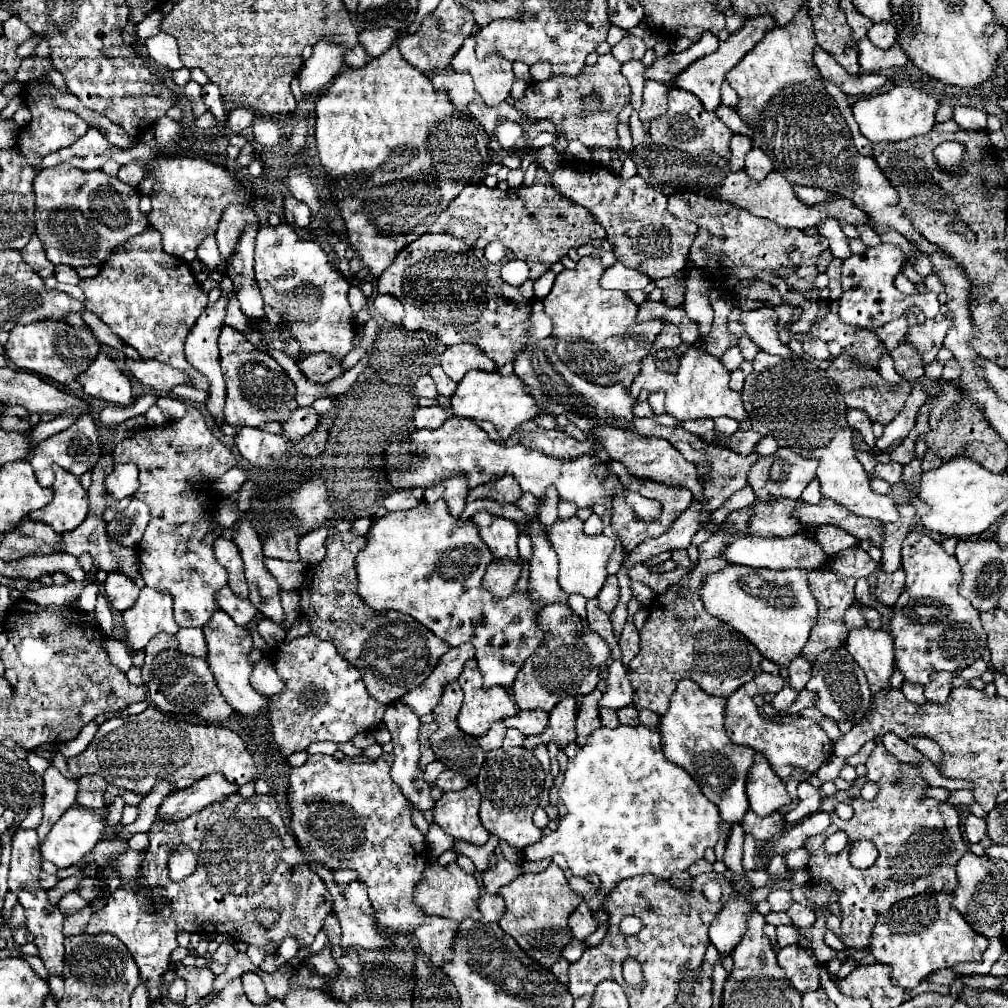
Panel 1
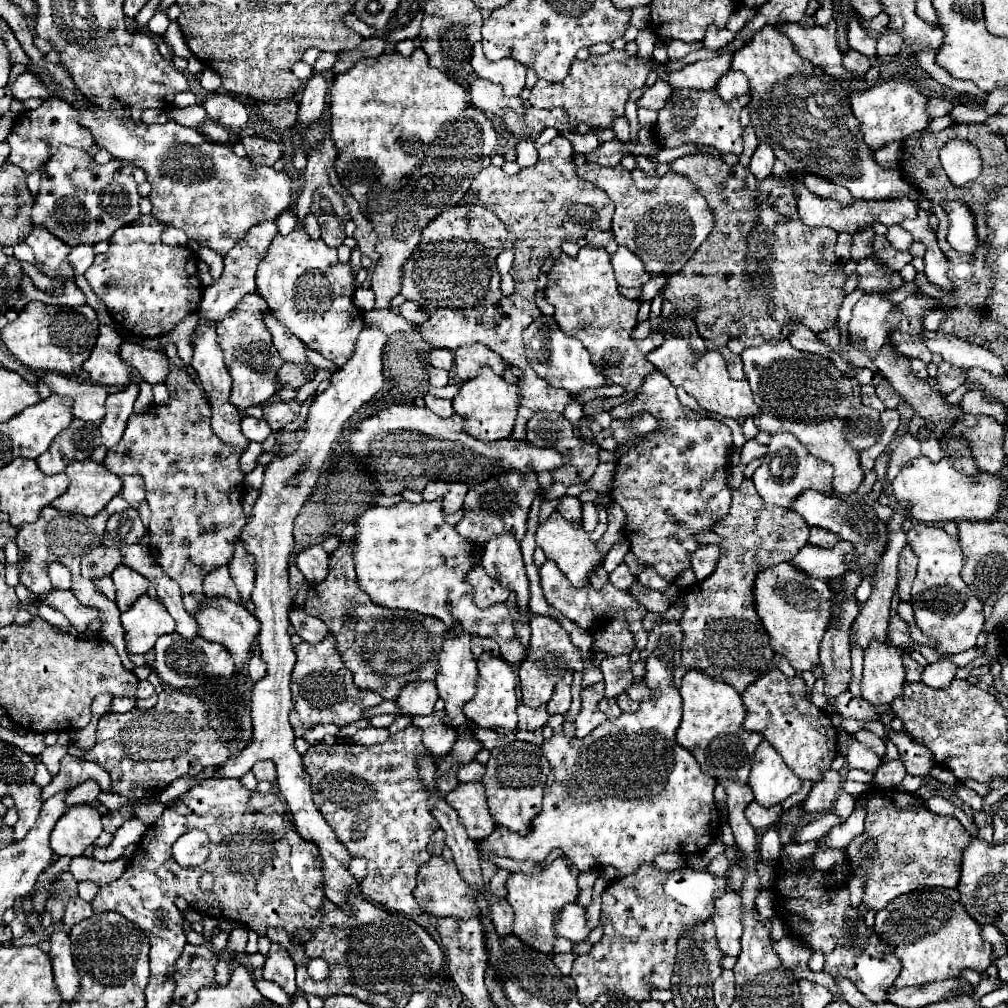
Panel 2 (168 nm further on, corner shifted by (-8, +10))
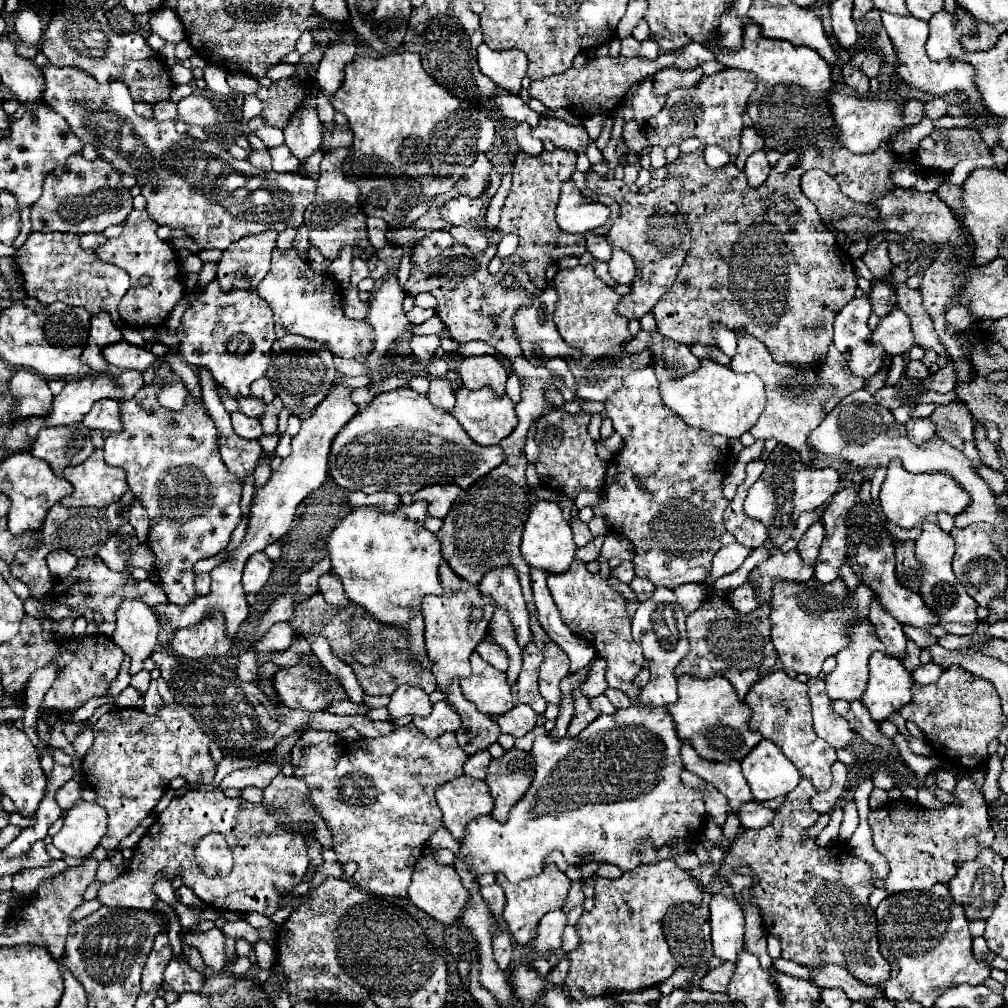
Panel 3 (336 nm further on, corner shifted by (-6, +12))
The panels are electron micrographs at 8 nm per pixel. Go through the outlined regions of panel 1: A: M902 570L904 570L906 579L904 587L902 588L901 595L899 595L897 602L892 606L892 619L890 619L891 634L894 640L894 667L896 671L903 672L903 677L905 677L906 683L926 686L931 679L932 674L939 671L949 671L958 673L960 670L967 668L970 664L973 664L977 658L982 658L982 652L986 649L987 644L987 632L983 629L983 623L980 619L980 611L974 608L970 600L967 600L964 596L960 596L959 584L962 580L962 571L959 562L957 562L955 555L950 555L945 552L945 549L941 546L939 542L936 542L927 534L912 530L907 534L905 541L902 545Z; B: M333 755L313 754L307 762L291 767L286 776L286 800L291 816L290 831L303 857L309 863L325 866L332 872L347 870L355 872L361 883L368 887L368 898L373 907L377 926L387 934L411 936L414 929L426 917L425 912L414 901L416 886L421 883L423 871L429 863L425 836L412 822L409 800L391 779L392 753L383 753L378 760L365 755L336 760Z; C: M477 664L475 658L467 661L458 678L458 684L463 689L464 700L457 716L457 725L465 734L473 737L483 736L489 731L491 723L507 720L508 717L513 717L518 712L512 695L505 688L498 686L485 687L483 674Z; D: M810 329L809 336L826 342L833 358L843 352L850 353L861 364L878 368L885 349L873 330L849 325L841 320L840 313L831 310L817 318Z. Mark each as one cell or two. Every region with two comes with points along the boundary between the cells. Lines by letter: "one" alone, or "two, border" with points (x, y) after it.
A: one
B: one
C: one
D: one

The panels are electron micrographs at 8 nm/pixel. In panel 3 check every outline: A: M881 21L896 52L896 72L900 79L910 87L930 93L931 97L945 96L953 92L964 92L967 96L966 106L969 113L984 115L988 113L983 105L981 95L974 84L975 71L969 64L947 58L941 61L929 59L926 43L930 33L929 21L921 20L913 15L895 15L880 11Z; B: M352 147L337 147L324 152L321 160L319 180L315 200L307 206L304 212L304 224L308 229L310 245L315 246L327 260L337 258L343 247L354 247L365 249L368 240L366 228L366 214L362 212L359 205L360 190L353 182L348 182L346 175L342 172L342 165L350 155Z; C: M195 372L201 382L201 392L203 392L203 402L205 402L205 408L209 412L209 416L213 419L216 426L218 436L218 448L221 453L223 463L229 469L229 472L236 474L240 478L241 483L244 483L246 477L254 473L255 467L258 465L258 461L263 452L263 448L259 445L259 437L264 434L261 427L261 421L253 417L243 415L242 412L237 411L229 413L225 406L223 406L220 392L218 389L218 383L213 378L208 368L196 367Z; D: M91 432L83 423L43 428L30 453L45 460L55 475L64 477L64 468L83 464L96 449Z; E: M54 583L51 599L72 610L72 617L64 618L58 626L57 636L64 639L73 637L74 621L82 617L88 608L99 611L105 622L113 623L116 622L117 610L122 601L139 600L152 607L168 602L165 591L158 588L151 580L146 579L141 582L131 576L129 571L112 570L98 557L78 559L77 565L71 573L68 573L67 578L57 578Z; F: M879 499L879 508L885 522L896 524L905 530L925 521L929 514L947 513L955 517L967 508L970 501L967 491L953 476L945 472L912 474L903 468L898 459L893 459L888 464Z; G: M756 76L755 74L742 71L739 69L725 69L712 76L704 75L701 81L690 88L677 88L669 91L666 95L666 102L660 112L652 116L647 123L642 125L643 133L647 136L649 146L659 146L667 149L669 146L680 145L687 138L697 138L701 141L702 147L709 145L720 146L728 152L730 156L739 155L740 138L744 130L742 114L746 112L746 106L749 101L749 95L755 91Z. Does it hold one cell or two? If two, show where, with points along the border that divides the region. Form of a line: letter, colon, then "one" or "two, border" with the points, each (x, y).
A: one
B: one
C: two, border (231, 413), (232, 429), (244, 438), (257, 439)
D: one
E: one
F: one
G: one

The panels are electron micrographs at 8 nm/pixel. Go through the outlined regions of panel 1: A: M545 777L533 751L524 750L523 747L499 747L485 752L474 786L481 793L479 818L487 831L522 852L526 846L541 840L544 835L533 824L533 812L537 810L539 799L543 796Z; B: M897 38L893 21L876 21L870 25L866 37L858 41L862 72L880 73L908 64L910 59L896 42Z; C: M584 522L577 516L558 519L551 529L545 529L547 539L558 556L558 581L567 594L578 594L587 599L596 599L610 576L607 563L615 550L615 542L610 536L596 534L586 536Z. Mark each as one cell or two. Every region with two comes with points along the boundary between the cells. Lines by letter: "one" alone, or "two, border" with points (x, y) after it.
A: one
B: two, border (865, 37), (868, 37), (878, 47), (883, 49), (895, 42)
C: one

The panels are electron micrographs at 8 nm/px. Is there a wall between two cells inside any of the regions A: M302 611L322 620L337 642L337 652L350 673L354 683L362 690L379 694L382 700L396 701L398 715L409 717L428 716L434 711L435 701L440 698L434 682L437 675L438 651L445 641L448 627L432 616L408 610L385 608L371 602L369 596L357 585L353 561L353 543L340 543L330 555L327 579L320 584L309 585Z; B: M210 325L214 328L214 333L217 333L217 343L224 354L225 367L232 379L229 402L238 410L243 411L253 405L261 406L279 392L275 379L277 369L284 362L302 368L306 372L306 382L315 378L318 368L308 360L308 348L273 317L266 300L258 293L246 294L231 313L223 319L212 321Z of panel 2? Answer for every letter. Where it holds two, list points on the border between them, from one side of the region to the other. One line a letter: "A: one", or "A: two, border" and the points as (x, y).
A: two, border (433, 682), (412, 681), (396, 695), (396, 700)
B: two, border (268, 309), (263, 313), (263, 317), (271, 335), (271, 345), (283, 363)

